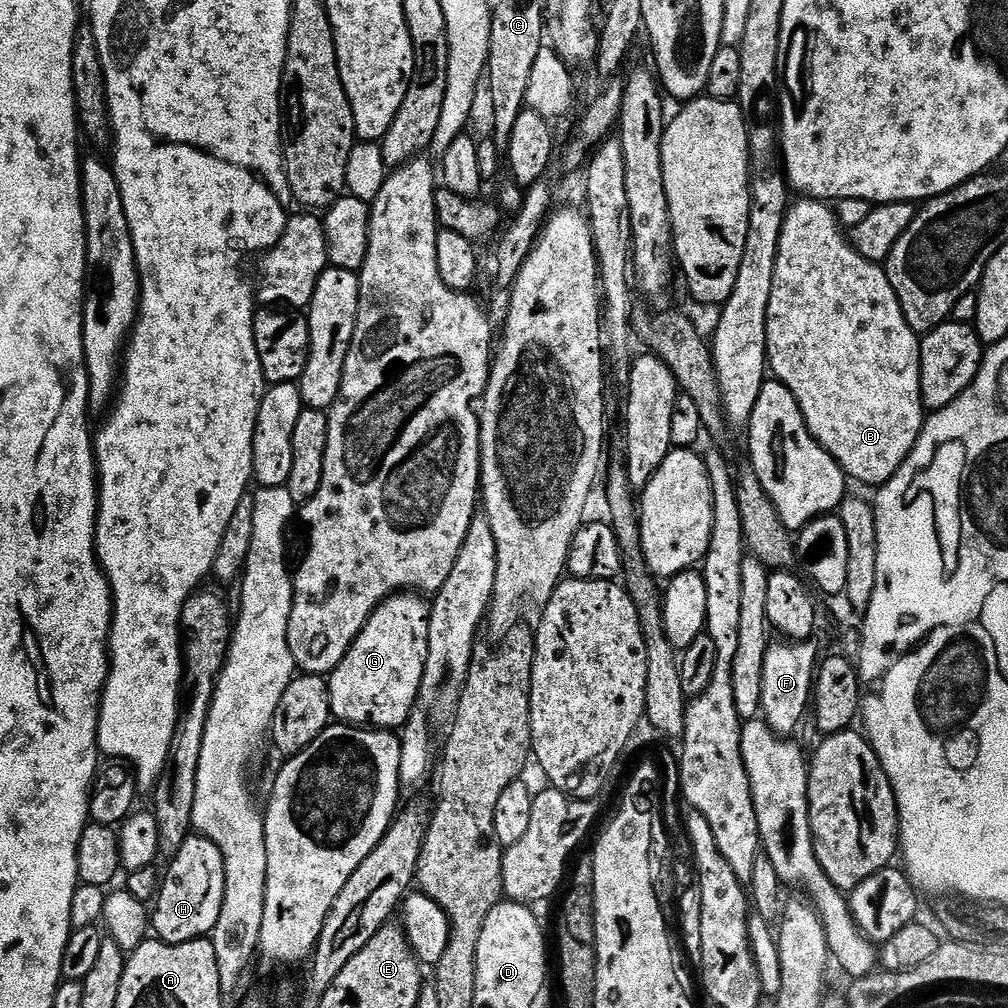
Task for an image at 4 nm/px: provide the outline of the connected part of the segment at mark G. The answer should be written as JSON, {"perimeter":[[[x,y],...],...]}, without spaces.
{"perimeter":[[[397,594],[383,600],[377,608],[370,614],[370,618],[366,622],[366,626],[362,626],[362,630],[358,634],[358,638],[354,638],[354,642],[350,646],[350,650],[342,658],[342,662],[338,662],[338,666],[327,677],[328,681],[328,701],[332,707],[332,715],[337,721],[343,722],[349,726],[367,726],[372,730],[400,730],[408,723],[412,707],[416,705],[416,699],[420,697],[420,687],[422,686],[422,674],[426,670],[426,658],[428,657],[428,613],[430,604],[423,595],[420,594]]]}

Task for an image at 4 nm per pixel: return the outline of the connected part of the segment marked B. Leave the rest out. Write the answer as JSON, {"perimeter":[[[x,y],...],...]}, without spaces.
{"perimeter":[[[800,198],[797,204],[795,201],[785,214],[777,246],[777,262],[774,266],[773,289],[770,290],[766,322],[767,367],[771,375],[782,381],[794,394],[812,437],[840,463],[840,467],[851,479],[853,476],[860,484],[883,486],[890,478],[894,478],[894,474],[902,466],[902,462],[906,462],[924,430],[926,409],[920,389],[920,341],[921,337],[910,327],[902,314],[898,294],[894,294],[894,286],[890,286],[887,271],[877,261],[867,260],[862,258],[862,254],[858,254],[858,250],[852,247],[845,229],[837,222],[835,211],[822,200]]]}

